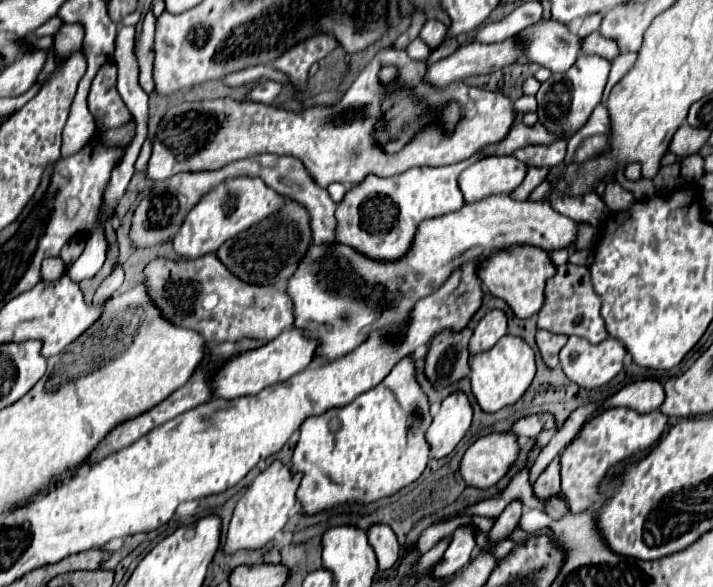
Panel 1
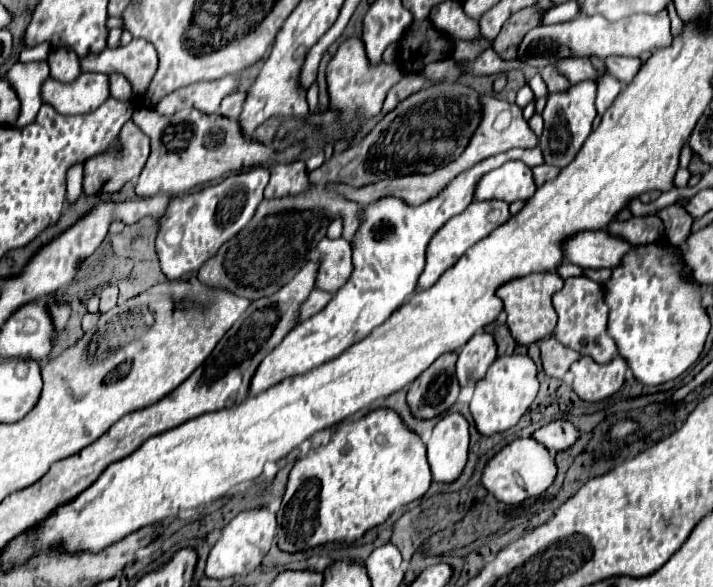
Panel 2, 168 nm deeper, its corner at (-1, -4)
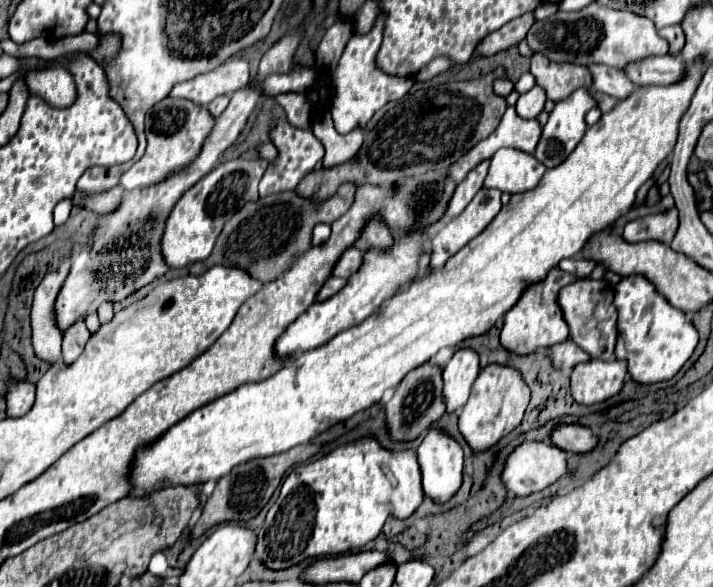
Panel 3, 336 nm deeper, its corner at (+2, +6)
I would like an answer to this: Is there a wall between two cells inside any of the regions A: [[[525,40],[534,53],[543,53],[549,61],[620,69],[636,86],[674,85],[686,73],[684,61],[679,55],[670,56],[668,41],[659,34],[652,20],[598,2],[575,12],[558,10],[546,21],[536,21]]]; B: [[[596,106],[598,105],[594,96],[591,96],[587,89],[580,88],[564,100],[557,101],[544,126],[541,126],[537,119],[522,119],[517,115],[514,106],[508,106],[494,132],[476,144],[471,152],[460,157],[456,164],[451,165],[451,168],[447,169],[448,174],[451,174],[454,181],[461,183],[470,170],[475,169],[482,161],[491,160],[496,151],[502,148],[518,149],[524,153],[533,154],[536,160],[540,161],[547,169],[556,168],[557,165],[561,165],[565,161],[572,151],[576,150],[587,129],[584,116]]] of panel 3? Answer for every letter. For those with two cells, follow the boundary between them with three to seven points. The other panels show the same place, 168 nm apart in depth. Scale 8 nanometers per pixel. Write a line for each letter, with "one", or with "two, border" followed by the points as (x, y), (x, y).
A: two, border (668, 54), (653, 55), (637, 60), (629, 64), (625, 70)
B: two, border (543, 126), (539, 140), (534, 153)

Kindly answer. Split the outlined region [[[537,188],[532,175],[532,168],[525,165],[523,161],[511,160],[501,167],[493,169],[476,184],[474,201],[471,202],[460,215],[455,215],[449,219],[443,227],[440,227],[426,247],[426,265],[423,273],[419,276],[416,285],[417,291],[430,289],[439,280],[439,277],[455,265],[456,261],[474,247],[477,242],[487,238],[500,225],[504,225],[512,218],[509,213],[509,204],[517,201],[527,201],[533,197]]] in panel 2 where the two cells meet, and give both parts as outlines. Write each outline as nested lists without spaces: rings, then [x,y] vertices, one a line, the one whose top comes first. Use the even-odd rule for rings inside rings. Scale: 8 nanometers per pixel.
[[[511,160],[479,178],[474,199],[478,201],[497,199],[508,204],[517,201],[526,202],[533,197],[537,188],[532,168],[523,161]]]
[[[474,199],[460,215],[455,215],[449,219],[443,227],[440,227],[433,236],[426,247],[426,265],[423,273],[419,276],[416,285],[417,291],[424,291],[430,289],[433,284],[439,280],[439,277],[455,265],[456,261],[474,247],[477,242],[483,238],[487,238],[500,225],[504,225],[512,218],[509,213],[509,204],[505,201],[497,199],[478,201]]]

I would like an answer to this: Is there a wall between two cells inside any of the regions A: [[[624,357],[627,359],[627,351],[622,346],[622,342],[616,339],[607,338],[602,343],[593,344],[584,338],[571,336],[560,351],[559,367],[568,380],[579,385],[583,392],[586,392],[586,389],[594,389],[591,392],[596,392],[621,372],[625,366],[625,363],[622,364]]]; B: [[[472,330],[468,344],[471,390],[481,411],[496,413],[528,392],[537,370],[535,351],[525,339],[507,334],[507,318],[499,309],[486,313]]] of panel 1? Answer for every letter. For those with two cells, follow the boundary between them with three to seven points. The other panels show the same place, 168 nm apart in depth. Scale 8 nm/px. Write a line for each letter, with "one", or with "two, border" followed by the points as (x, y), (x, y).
A: one
B: two, border (506, 334), (488, 350), (476, 354), (469, 360)

